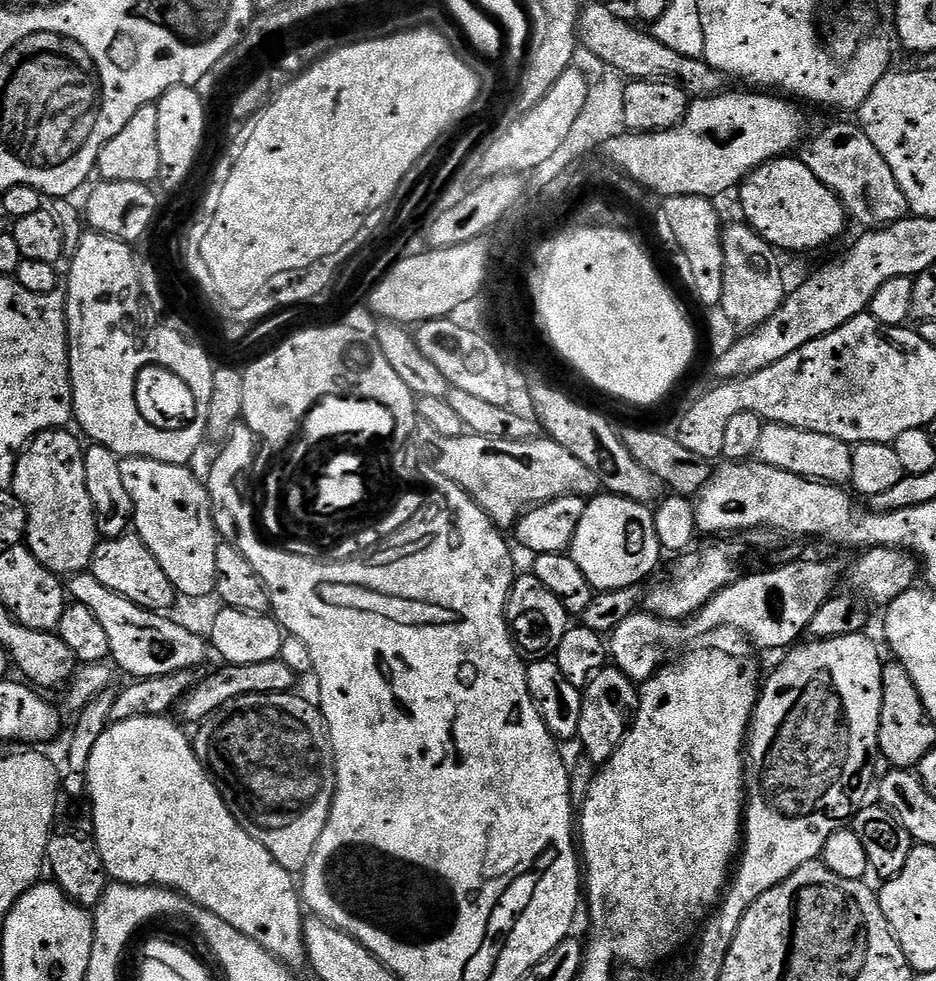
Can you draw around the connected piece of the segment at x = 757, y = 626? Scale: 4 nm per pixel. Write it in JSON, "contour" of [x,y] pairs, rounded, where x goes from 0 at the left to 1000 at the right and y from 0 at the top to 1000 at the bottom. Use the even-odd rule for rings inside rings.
{"contour":[[[846,571],[822,583],[792,586],[786,594],[772,599],[755,618],[738,629],[737,635],[708,632],[691,622],[681,622],[652,645],[653,676],[676,695],[687,695],[723,667],[730,666],[738,648],[752,648],[764,640],[774,639],[796,644],[812,661],[845,662],[862,645],[870,626],[874,626],[882,613],[889,611],[896,587],[897,575],[893,571]]]}

